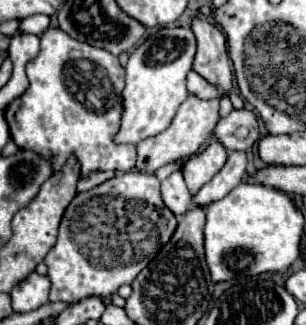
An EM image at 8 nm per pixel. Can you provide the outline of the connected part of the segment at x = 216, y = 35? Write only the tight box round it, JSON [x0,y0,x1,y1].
[193,19,233,97]

